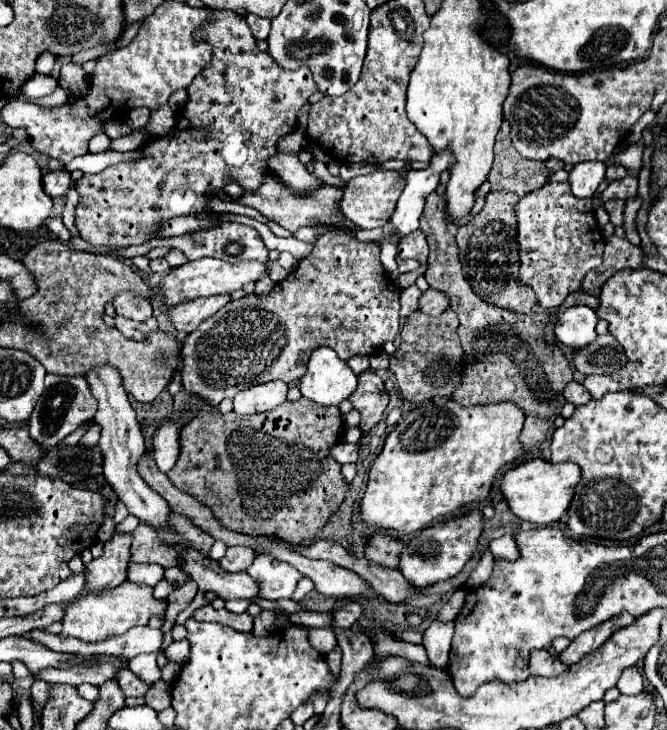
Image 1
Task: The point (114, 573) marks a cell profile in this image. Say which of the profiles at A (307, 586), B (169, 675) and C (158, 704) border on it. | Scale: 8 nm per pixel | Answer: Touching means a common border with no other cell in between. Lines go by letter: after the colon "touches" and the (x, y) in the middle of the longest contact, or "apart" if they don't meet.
A: apart
B: apart
C: apart

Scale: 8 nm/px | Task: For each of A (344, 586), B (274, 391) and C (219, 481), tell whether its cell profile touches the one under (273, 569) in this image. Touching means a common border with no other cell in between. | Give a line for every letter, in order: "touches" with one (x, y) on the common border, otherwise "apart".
A: touches (282, 560)
B: apart
C: apart

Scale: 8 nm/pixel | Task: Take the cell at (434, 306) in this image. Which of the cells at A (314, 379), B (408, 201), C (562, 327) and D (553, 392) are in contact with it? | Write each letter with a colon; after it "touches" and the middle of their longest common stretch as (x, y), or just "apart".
A: apart
B: apart
C: apart
D: touches (442, 293)

